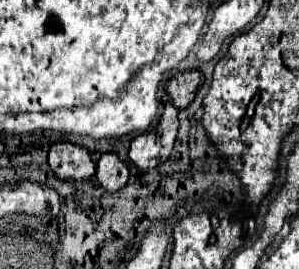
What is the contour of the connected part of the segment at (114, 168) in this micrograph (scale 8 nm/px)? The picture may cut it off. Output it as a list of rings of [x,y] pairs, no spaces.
[[[102,154],[96,164],[96,178],[106,192],[118,192],[128,182],[128,166],[116,154]]]

